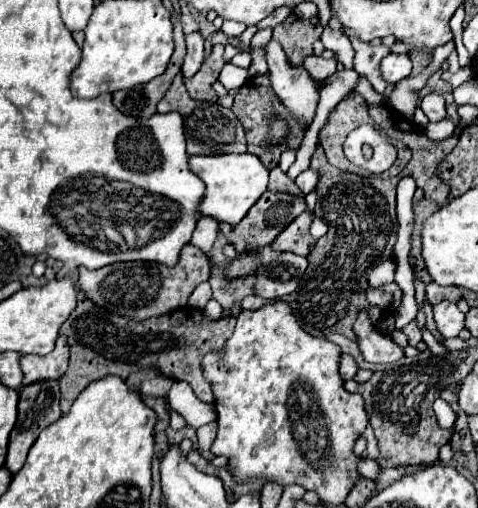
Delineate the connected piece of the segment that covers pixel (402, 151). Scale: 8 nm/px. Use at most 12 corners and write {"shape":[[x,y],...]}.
{"shape":[[398,147],[392,167],[379,176],[383,179],[398,175],[412,157],[408,147]]}

